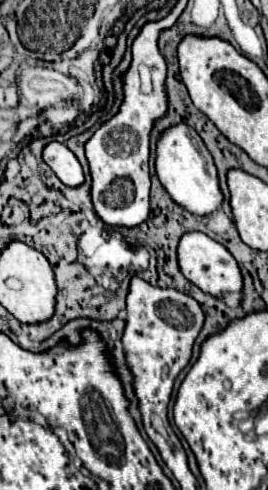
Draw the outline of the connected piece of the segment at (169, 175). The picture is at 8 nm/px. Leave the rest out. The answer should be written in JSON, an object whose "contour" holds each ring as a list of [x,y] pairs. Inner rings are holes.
{"contour":[[[174,125],[170,127],[158,141],[158,151],[156,151],[156,173],[168,195],[176,205],[182,209],[206,217],[212,211],[220,209],[224,195],[220,191],[220,181],[218,181],[218,169],[214,165],[214,159],[210,151],[206,149],[204,141],[200,135],[188,127],[188,125]]]}

